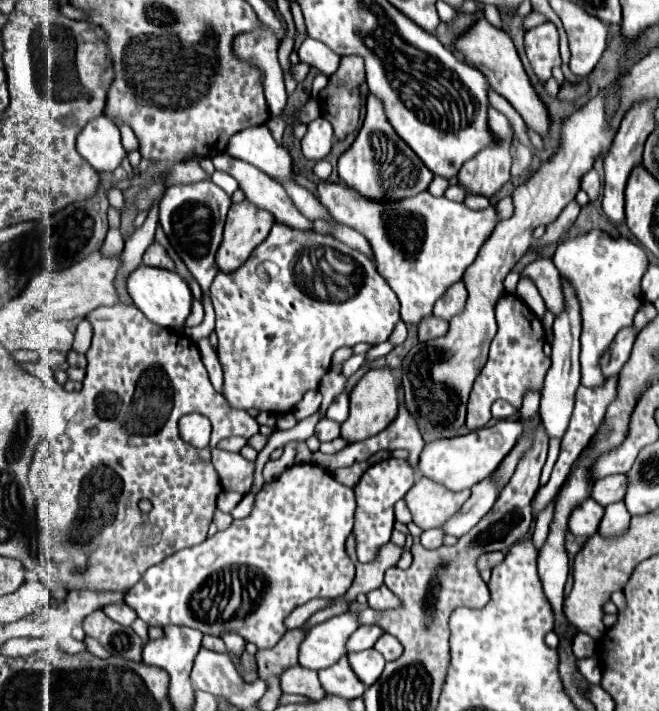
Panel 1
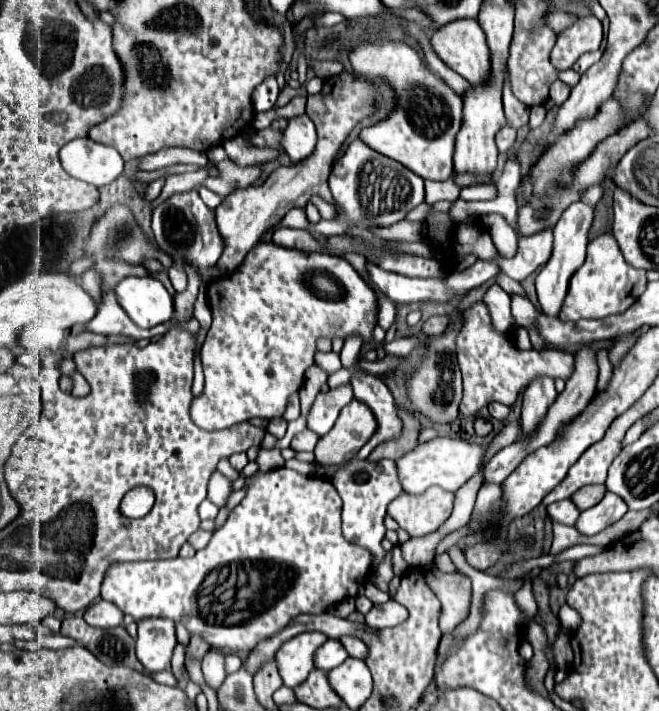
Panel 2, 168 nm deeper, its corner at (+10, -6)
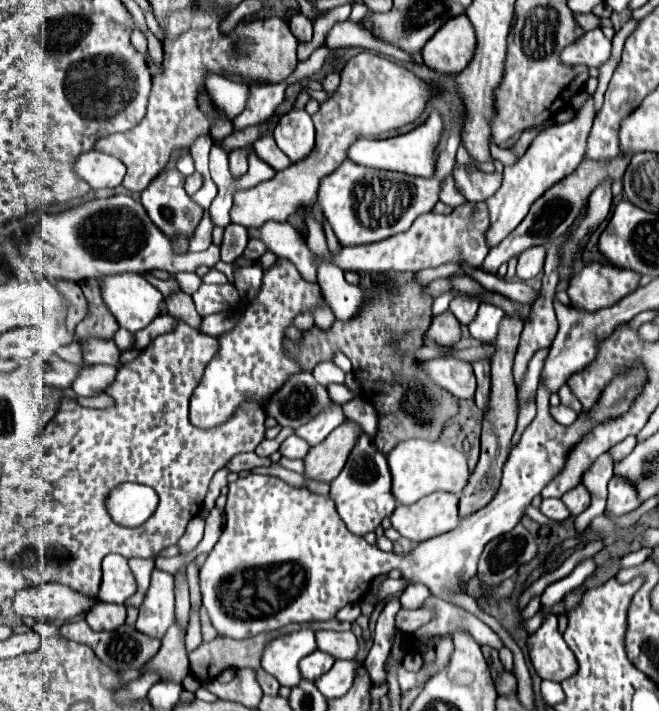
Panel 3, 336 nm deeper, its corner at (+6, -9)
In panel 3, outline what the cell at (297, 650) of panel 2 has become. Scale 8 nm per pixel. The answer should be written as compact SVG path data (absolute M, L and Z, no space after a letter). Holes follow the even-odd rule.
M302 628L298 632L278 636L266 646L262 656L262 670L272 674L282 686L294 688L300 684L300 660L316 650L316 636L310 628Z

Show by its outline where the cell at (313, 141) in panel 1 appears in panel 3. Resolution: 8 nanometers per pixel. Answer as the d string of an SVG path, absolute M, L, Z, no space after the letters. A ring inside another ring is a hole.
M290 110L274 128L274 140L278 148L292 160L304 160L314 148L314 124L306 110Z

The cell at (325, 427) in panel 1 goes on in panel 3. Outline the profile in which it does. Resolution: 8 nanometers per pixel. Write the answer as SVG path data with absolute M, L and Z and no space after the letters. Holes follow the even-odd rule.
M296 434L288 436L280 446L280 452L286 458L304 458L308 454L308 450L310 450L310 444L306 440L302 440L300 436L296 436Z

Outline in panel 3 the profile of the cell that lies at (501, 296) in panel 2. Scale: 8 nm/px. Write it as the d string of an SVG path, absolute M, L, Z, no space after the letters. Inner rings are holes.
M480 304L476 320L468 326L472 338L476 338L484 344L492 344L498 336L498 328L500 328L504 316L506 314L500 308L494 308L490 304Z

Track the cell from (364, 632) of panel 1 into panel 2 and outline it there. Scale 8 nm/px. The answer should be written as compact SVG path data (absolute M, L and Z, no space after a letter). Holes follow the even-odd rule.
M328 639L328 641L322 645L322 649L318 649L318 653L314 653L314 663L316 663L316 669L330 671L330 669L338 667L346 657L348 657L348 653L346 653L346 649L340 645L340 641Z

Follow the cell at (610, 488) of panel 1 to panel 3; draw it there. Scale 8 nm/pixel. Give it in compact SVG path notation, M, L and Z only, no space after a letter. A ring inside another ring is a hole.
M580 484L578 488L570 490L568 496L562 496L562 502L568 506L572 516L578 516L590 506L590 492L586 488L582 488L582 484Z

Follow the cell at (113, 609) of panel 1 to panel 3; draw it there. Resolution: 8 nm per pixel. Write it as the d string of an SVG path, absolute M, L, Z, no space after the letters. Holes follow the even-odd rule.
M96 602L94 608L86 614L86 622L94 630L116 630L126 622L126 608L118 604Z

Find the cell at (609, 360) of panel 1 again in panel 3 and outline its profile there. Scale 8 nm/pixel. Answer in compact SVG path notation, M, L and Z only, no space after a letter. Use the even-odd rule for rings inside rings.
M564 404L550 408L550 416L552 416L558 424L562 424L562 426L570 426L570 424L578 418L578 414L576 414L572 408L564 406Z

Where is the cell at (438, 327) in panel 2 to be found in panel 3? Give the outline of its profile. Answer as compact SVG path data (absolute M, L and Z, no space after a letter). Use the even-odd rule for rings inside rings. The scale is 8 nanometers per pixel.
M446 310L440 316L434 316L428 332L426 332L428 340L434 340L440 346L454 346L460 340L460 324L458 318Z

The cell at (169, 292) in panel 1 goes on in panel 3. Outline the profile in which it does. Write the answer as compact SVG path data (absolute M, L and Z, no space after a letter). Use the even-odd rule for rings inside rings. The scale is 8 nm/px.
M140 274L102 278L102 298L118 324L132 334L146 328L164 312L164 296Z

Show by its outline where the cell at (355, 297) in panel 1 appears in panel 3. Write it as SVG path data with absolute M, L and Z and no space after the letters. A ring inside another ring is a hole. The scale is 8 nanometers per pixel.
M278 258L274 266L266 268L256 298L240 302L236 326L218 338L220 348L206 366L204 378L192 394L190 422L196 428L210 430L228 422L248 400L266 406L290 376L304 372L284 348L284 340L288 340L286 330L294 326L298 314L314 312L322 306L326 306L326 300L320 284L304 280L290 260Z

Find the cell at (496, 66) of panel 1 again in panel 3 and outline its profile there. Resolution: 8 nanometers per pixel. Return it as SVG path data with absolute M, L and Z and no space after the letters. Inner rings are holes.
M466 14L450 18L438 34L434 34L422 48L422 58L428 68L446 74L460 74L476 50L474 26Z

